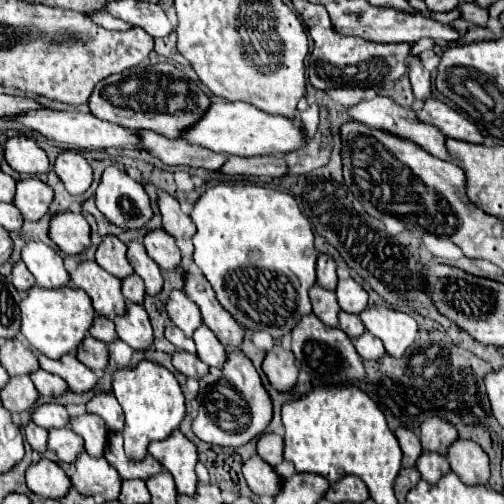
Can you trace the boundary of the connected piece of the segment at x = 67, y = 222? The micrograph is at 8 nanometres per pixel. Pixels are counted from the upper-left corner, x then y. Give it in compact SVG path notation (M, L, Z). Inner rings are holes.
M74 212L54 214L48 236L66 254L82 254L90 246L90 226L82 214Z

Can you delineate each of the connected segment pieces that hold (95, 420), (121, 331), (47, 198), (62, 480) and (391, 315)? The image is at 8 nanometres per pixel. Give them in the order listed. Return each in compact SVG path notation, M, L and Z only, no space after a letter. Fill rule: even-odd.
M86 412L82 416L70 418L70 428L84 438L84 448L90 456L104 454L104 448L108 444L108 428L100 416Z
M126 304L126 312L122 316L112 318L116 324L116 334L134 350L148 348L152 344L152 326L146 310L140 304Z
M36 176L22 178L16 184L16 196L12 204L26 220L40 220L52 202L52 188Z
M40 456L36 464L30 464L30 468L26 470L26 484L40 498L54 500L60 500L64 494L68 494L70 488L70 480L64 470L46 456Z
M368 306L360 318L366 330L378 336L384 342L386 352L394 358L400 358L418 334L418 326L412 316L388 306Z

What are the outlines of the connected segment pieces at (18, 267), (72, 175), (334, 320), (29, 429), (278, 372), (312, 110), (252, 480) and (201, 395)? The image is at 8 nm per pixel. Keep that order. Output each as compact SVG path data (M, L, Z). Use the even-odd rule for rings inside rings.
M16 262L12 266L12 284L16 286L18 292L28 292L30 286L34 286L34 278L28 272L28 268L24 266L24 262Z
M66 150L54 160L54 172L70 194L84 194L92 184L92 168L84 156Z
M314 284L310 290L310 300L314 306L314 314L326 324L326 326L338 326L338 312L340 306L336 302L336 294L330 290L324 290L322 286Z
M28 422L28 424L24 426L24 434L26 434L26 440L28 440L28 444L32 446L32 450L36 450L36 452L40 452L40 454L46 452L48 432L46 432L44 428L36 426L34 422Z
M276 344L272 350L266 352L262 370L268 376L270 384L280 392L288 392L298 380L294 354L290 350L284 350L280 344Z
M310 104L306 112L300 114L300 120L304 124L304 130L308 132L308 136L314 136L318 130L318 122L320 122L320 106L318 104Z
M256 454L242 464L242 474L248 488L254 494L274 496L280 490L280 476L274 472L274 468L268 462L264 462Z
M240 348L226 350L226 364L222 368L210 368L210 372L198 380L198 416L192 422L194 434L208 444L216 446L242 446L260 436L272 420L272 402L262 386L262 380Z

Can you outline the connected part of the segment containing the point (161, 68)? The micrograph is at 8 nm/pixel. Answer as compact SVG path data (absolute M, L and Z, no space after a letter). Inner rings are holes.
M164 62L136 66L120 74L108 76L104 82L98 82L90 96L90 110L94 116L106 122L126 126L130 130L152 130L168 138L180 138L188 126L194 126L208 110L210 96L198 82L192 82L182 70Z

